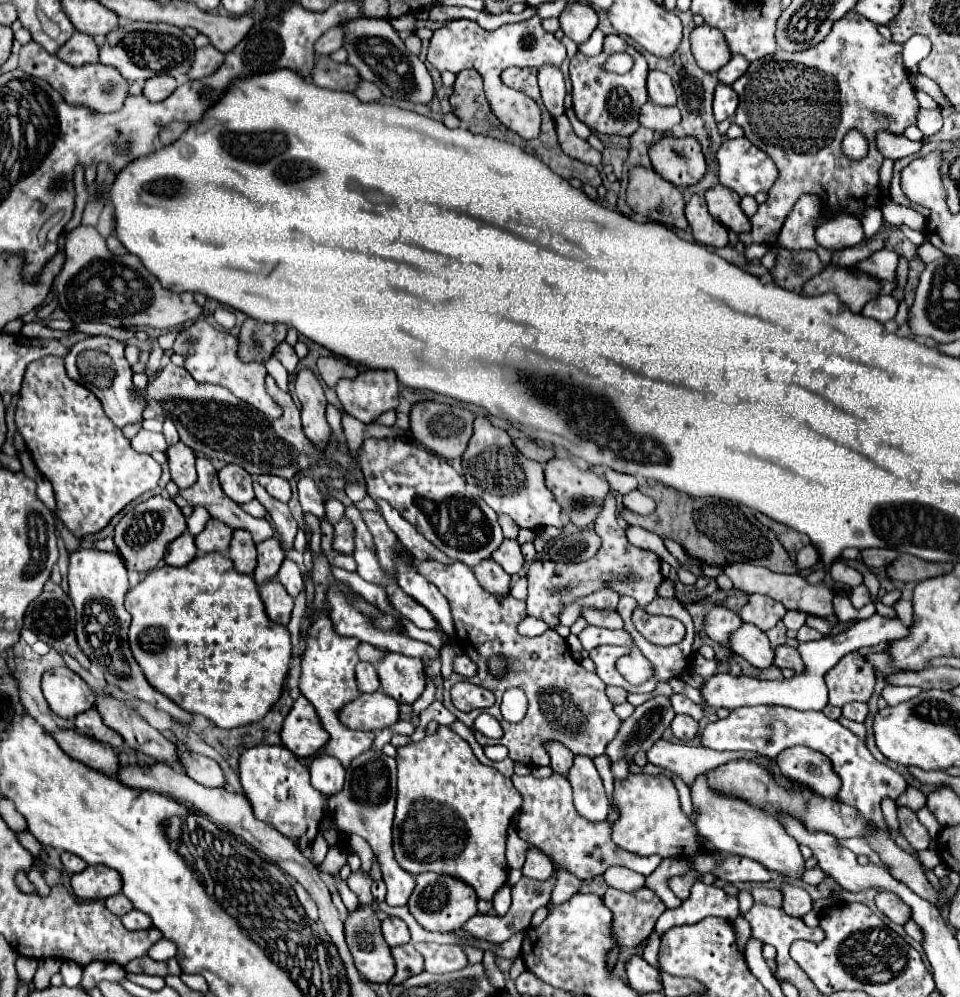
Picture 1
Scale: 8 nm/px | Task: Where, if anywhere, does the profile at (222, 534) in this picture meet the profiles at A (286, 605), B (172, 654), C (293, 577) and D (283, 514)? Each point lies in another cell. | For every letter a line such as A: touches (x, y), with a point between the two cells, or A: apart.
A: apart
B: touches (213, 551)
C: apart
D: apart

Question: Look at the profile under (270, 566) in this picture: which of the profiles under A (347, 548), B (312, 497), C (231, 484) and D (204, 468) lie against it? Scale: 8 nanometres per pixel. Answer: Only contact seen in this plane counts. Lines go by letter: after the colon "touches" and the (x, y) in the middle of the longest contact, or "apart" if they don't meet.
A: apart
B: apart
C: apart
D: touches (264, 539)

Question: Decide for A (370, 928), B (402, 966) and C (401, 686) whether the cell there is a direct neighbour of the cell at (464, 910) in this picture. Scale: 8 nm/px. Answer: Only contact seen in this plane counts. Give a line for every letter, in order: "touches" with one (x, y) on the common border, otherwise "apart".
A: apart
B: apart
C: apart

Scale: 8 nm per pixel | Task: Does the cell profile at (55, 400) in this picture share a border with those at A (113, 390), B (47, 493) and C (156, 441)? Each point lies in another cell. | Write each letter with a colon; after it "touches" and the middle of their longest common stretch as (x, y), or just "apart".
A: touches (92, 394)
B: touches (52, 490)
C: touches (136, 450)

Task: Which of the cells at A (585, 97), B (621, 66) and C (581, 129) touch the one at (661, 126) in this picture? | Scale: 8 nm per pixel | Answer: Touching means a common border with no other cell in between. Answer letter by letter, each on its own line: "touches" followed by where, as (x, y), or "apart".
A: touches (639, 112)
B: apart
C: apart

